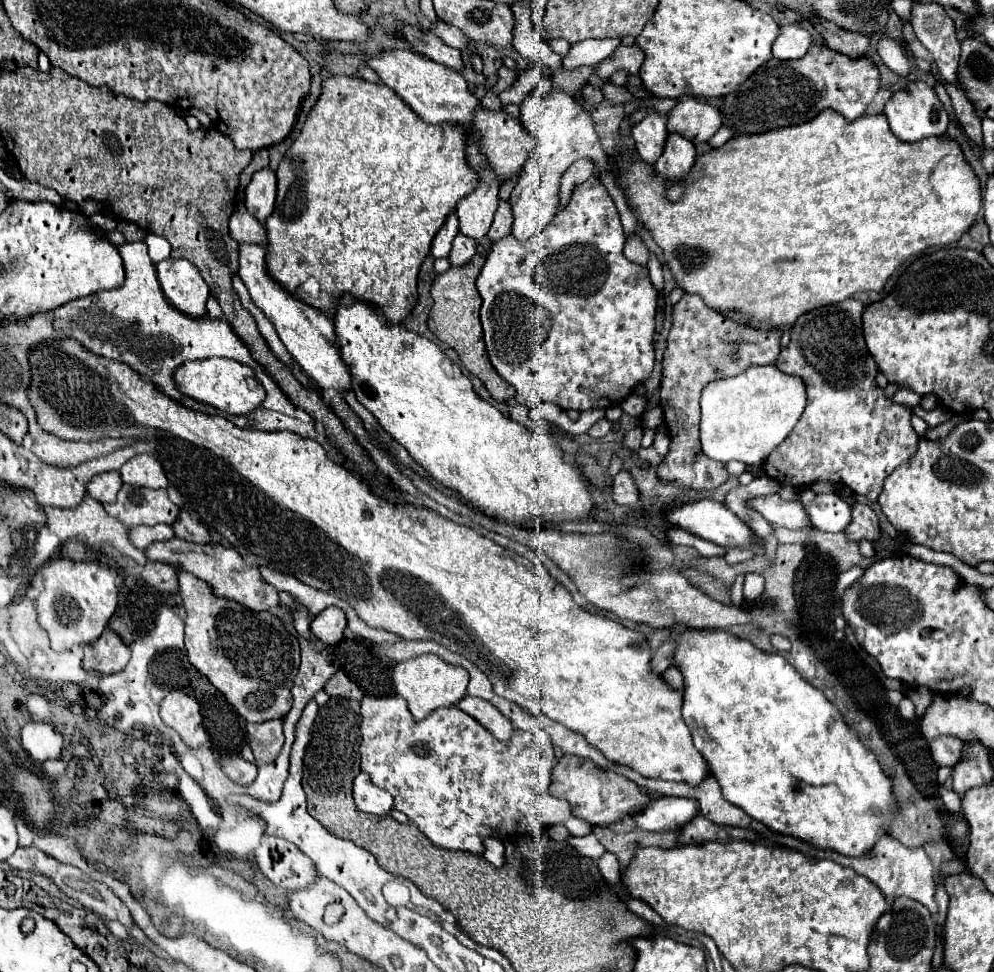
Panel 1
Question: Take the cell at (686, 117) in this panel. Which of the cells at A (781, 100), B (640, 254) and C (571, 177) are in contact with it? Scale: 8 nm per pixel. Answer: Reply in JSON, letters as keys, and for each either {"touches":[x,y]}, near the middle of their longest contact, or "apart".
{"A":{"touches":[720,117]},"B":"apart","C":"apart"}

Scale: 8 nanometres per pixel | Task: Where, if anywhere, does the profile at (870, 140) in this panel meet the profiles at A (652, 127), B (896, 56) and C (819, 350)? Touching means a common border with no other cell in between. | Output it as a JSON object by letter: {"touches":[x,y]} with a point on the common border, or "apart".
{"A":{"touches":[644,162]},"B":"apart","C":{"touches":[821,307]}}

